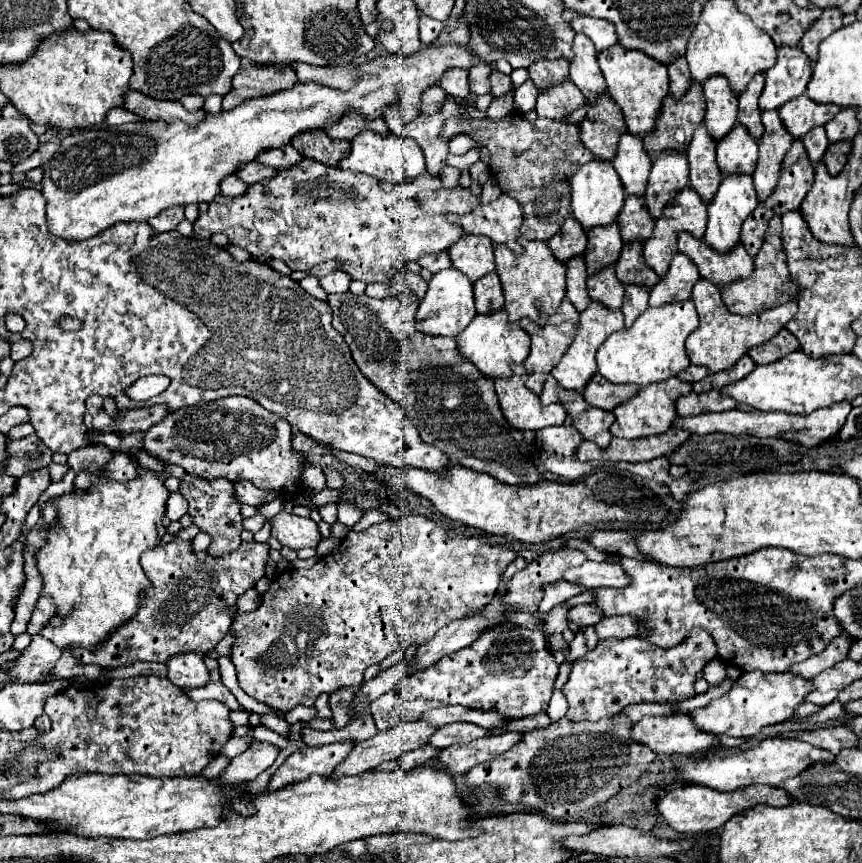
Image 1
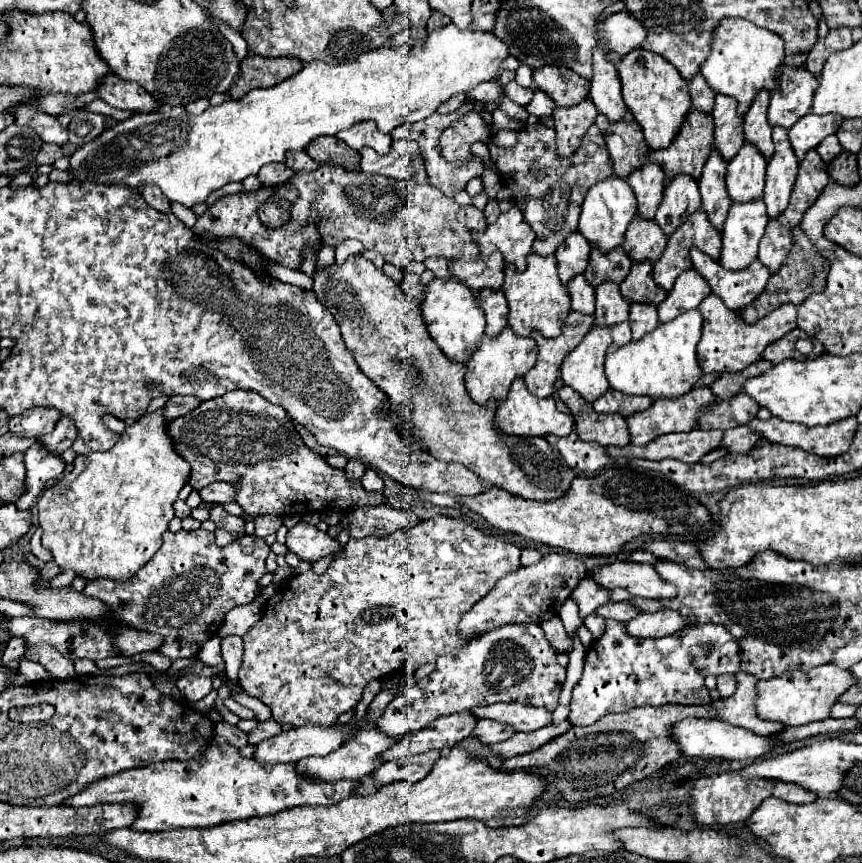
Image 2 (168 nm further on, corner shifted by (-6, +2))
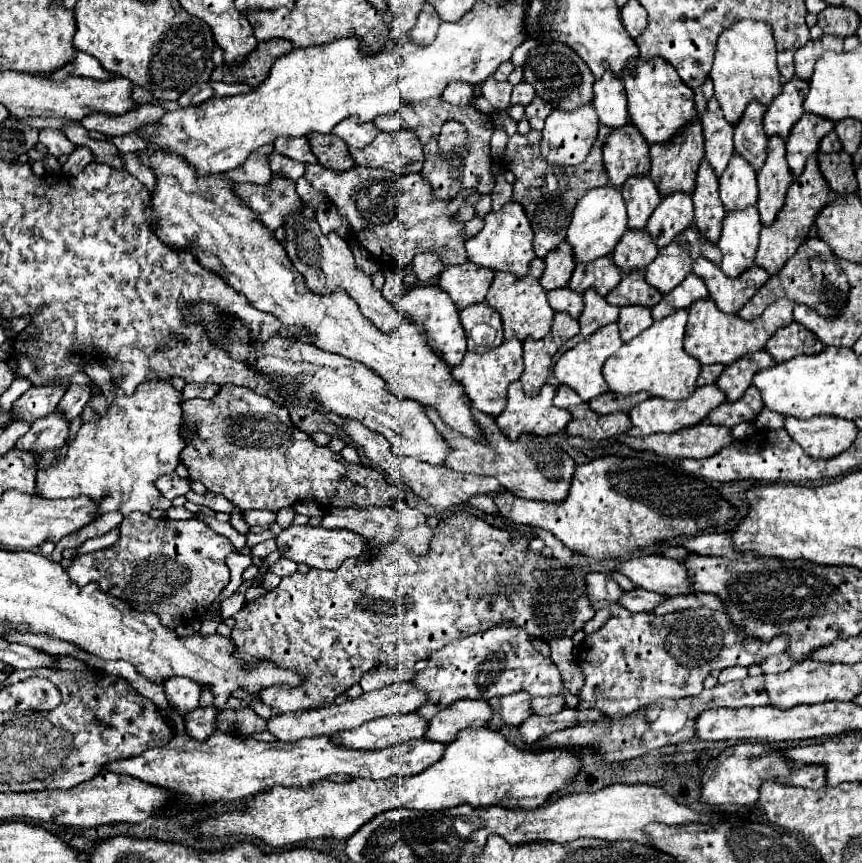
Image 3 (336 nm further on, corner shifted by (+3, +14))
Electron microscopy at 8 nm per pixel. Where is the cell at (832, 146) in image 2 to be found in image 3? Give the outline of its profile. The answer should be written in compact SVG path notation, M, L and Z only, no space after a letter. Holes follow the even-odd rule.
M829 132L829 134L823 138L819 152L821 152L821 154L831 154L831 152L841 152L841 150L843 150L843 146L841 146L837 134L835 134L835 132Z

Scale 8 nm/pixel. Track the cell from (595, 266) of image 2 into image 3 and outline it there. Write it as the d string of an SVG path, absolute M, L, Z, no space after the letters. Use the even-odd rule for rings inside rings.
M607 256L607 258L597 258L595 262L589 264L577 264L569 288L577 294L585 294L585 290L593 288L597 290L597 294L607 296L609 290L613 290L613 286L617 286L619 280L621 280L621 272Z

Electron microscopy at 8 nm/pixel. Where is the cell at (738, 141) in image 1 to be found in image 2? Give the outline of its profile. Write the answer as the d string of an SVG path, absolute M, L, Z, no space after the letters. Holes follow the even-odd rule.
M744 142L736 158L728 162L726 188L730 198L736 202L762 198L764 172L766 172L766 158L762 158L762 152L754 144Z

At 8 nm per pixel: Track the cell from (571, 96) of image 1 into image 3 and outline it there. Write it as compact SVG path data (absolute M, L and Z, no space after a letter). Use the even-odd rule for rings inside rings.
M579 106L573 112L553 108L549 118L545 120L543 138L541 138L541 154L551 164L561 164L561 166L581 164L587 158L587 154L597 138L597 130L599 130L599 118L597 118L593 106Z

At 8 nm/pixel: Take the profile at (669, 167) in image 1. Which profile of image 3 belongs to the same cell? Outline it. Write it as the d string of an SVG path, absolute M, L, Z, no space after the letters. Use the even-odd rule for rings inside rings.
M671 194L661 200L657 210L647 222L647 232L657 244L665 248L677 234L687 230L693 224L693 202L689 194Z

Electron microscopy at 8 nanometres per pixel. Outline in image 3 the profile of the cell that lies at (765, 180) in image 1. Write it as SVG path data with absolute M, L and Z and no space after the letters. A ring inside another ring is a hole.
M769 138L767 146L767 162L757 172L759 182L759 202L757 210L761 214L763 226L771 226L781 212L785 202L785 194L793 184L793 174L785 160L785 140L783 138Z

